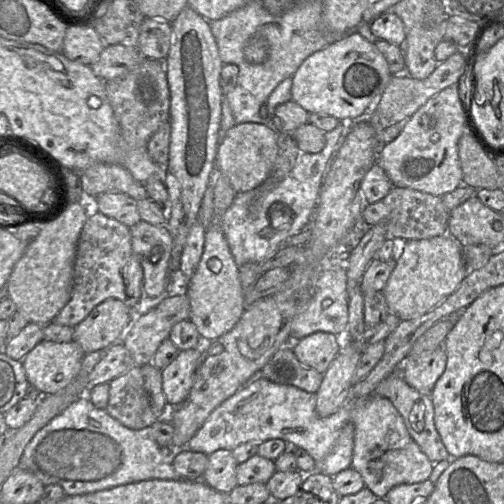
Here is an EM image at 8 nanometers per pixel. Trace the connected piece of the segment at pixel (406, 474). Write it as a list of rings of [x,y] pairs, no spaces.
[[[376,394],[354,401],[359,402],[351,408],[354,427],[351,467],[362,476],[365,487],[377,498],[384,498],[396,485],[415,484],[429,479],[434,464],[412,439],[393,403]]]

